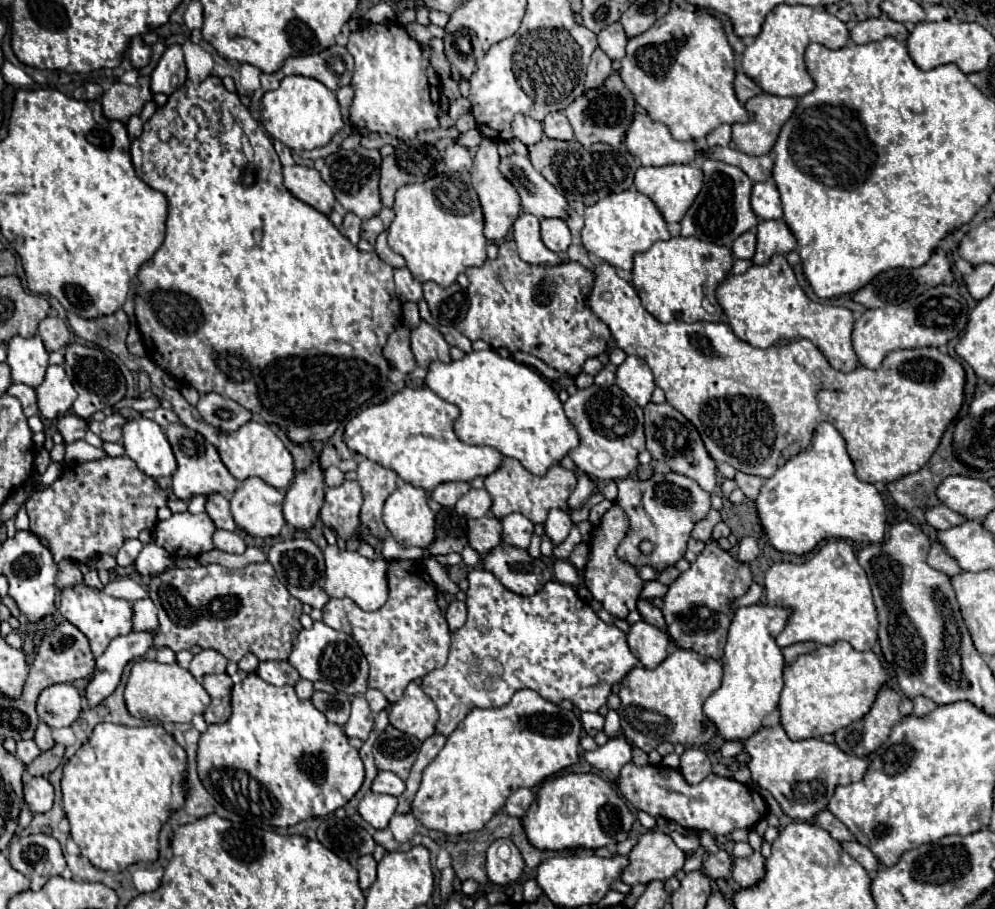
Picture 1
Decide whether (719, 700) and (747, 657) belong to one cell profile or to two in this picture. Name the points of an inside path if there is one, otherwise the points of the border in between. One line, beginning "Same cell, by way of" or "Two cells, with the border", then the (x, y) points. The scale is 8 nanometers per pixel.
Same cell, by way of (739, 678)

